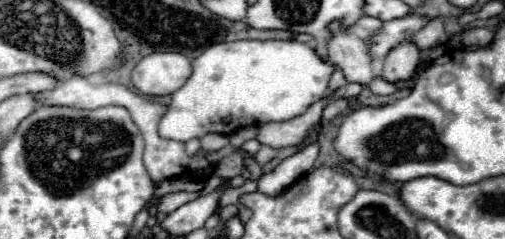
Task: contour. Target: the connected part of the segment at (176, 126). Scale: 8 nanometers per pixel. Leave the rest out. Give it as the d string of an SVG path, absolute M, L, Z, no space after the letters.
M233 41L219 43L205 49L193 63L193 73L187 83L171 95L167 113L159 121L159 135L165 139L187 143L189 139L201 139L207 133L233 135L237 129L249 125L261 125L269 121L287 121L303 115L309 105L325 97L329 77L337 69L331 61L317 55L315 49L301 41Z

